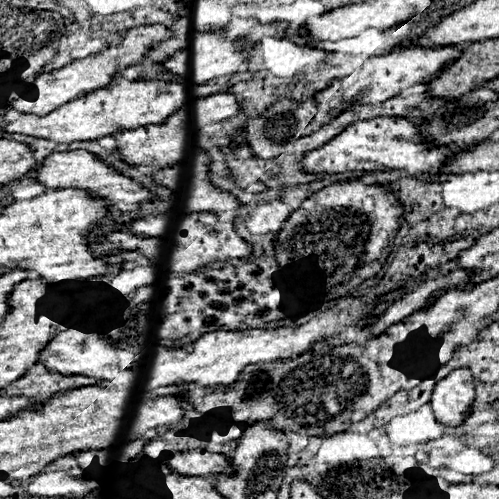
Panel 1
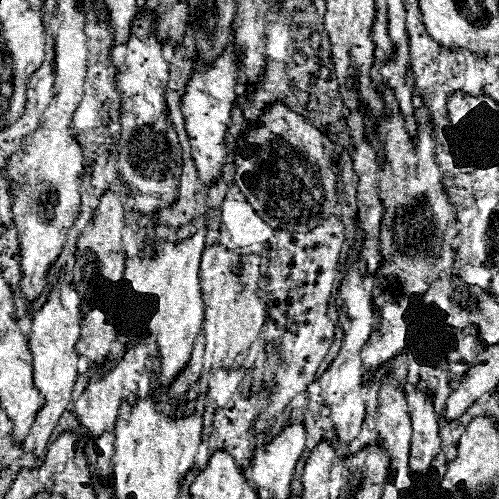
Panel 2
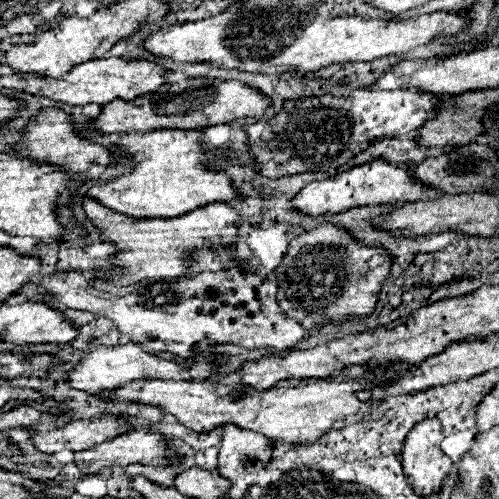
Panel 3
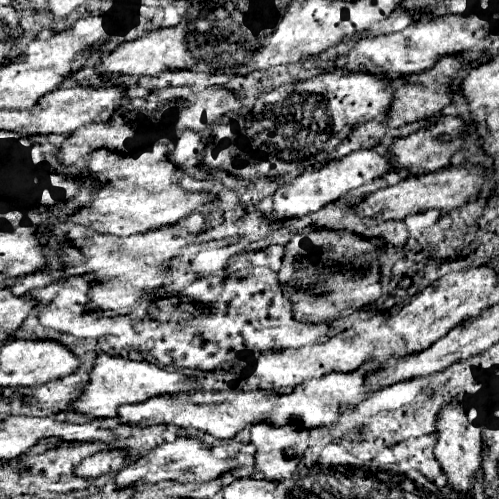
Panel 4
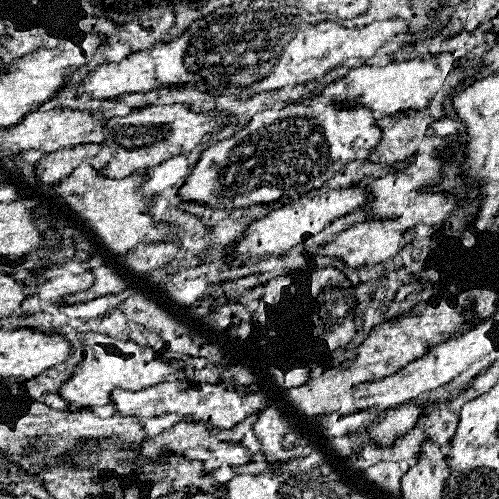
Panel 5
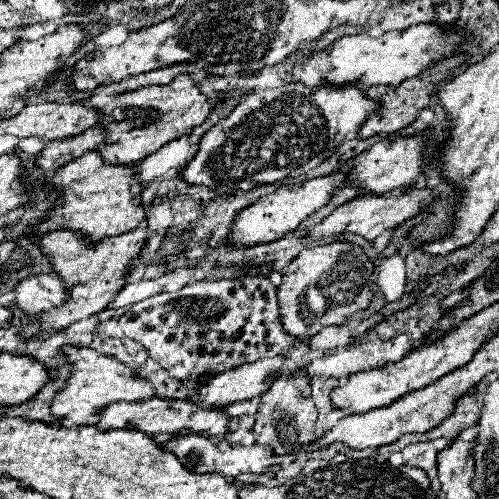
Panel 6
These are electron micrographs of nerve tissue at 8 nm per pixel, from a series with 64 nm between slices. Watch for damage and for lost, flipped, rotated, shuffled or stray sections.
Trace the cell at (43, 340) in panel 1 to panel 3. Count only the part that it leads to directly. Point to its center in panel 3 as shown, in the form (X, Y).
(2, 271)

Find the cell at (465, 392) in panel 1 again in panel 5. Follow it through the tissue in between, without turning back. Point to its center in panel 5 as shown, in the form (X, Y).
(423, 487)

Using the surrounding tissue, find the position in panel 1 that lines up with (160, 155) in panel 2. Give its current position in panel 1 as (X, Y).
(277, 139)

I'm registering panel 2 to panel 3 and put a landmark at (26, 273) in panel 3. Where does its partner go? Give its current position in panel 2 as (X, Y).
(229, 473)

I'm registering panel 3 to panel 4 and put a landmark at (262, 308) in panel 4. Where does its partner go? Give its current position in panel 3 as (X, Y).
(253, 309)

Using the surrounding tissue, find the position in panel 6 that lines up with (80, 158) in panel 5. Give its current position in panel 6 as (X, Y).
(89, 141)

